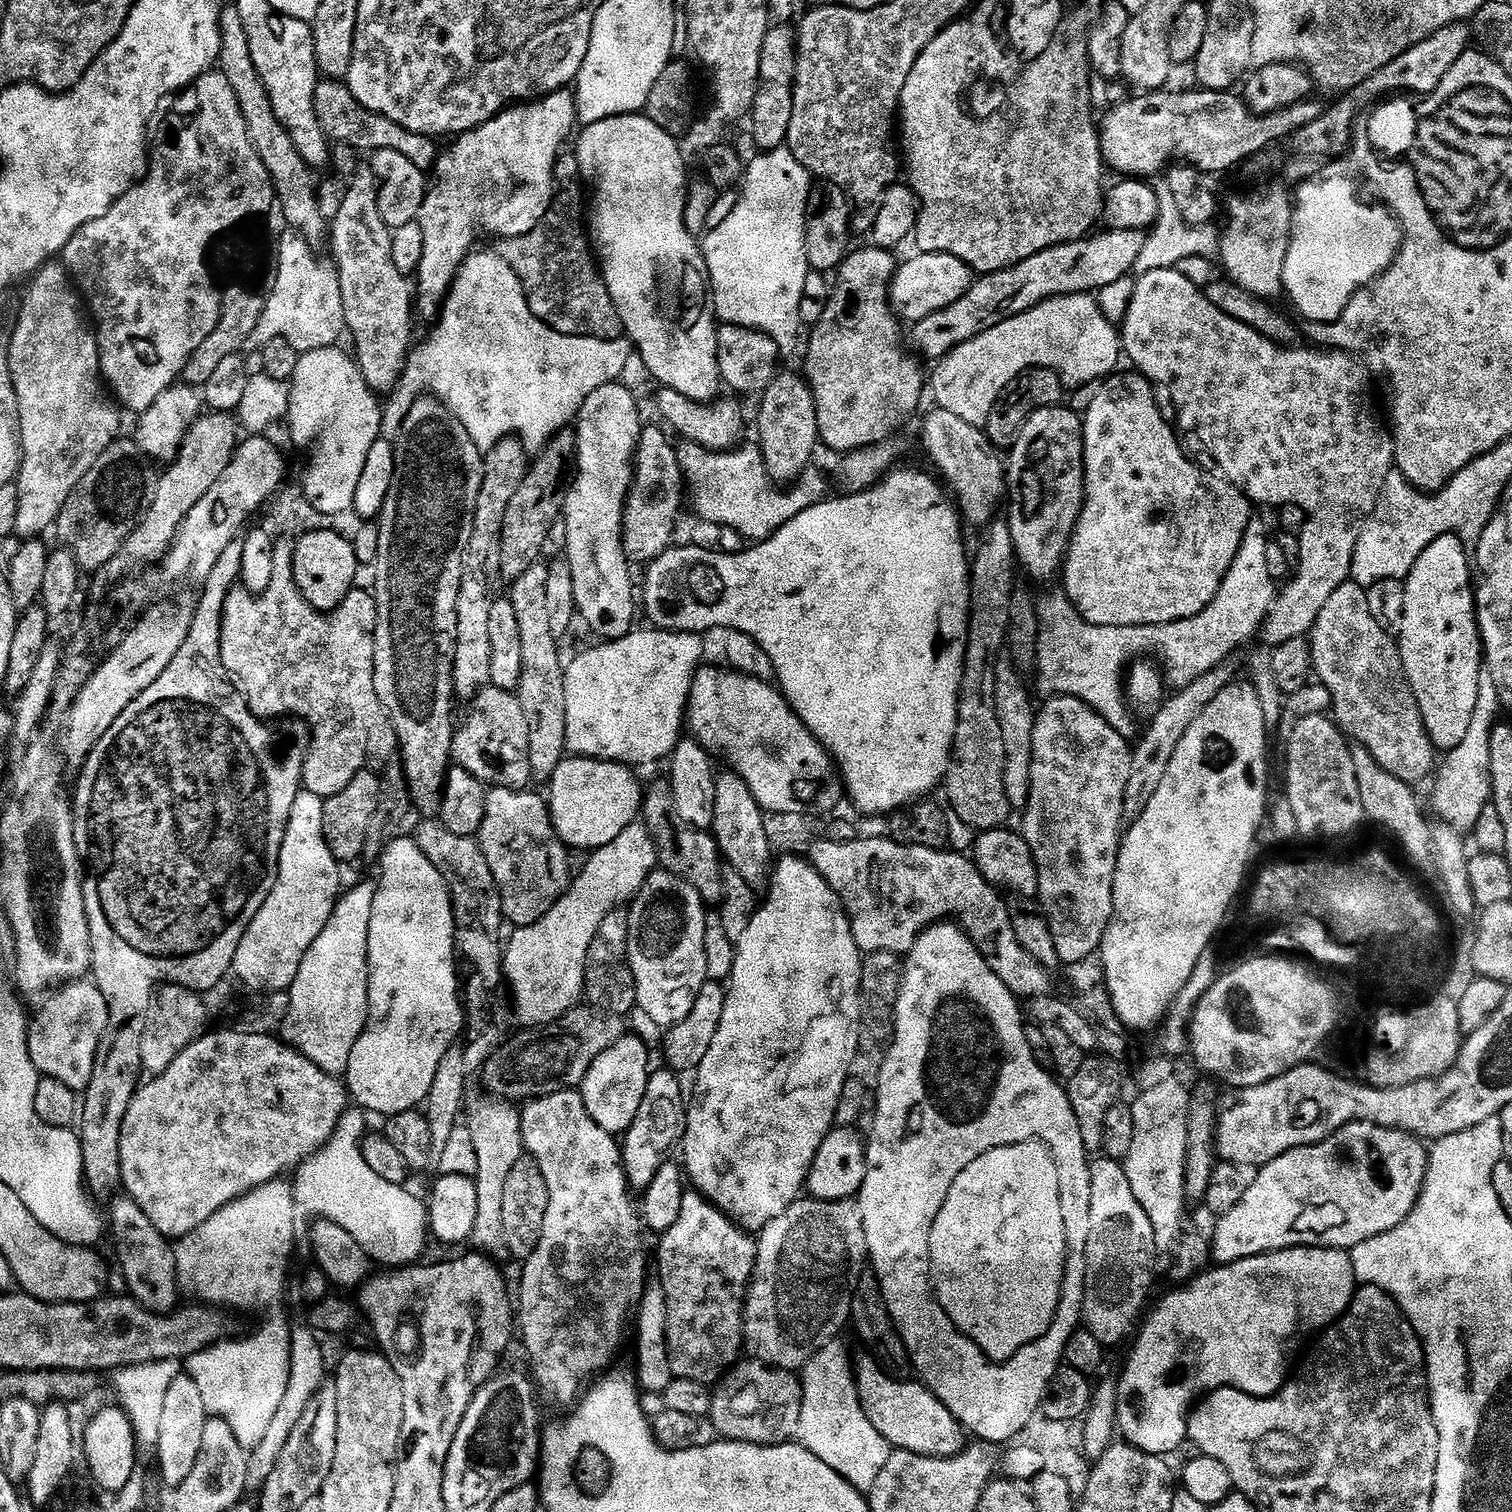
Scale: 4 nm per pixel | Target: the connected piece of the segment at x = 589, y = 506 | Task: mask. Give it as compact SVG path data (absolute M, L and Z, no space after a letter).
M624 382L598 386L590 398L584 400L580 415L574 421L576 434L575 476L567 489L562 509L564 544L568 547L566 559L574 574L574 602L579 619L585 620L600 635L601 641L620 640L634 630L632 624L638 612L638 592L632 589L630 561L624 552L624 508L632 491L636 453L640 446L640 408L636 396Z

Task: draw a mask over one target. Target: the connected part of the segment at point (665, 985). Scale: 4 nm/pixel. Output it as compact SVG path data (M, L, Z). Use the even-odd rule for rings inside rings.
M657 870L646 878L630 904L628 961L636 979L636 1002L661 1030L691 1016L704 984L709 983L706 962L706 926L709 909L690 881Z

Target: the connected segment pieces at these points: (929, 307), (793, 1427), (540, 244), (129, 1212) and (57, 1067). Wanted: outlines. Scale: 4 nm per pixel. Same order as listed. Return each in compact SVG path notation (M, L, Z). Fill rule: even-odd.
M926 252L916 254L913 260L899 265L896 276L892 280L890 299L892 311L901 321L913 325L922 318L930 318L938 310L946 310L946 306L954 306L960 298L972 289L974 273L966 262L954 258L950 254Z
M759 1358L741 1359L719 1381L720 1389L712 1400L710 1419L717 1437L726 1440L745 1440L751 1444L779 1444L792 1442L800 1435L800 1419L802 1418L802 1402L804 1401L804 1385L795 1371L775 1367Z
M561 151L556 160L554 184L558 191L553 195L552 205L548 207L548 213L542 218L542 222L538 222L538 226L534 226L530 234L501 239L497 243L500 245L495 245L494 251L518 274L530 310L543 324L567 336L619 340L625 335L624 323L622 318L618 318L618 310L610 298L610 290L606 290L606 282L600 275L598 260L586 231L586 192L582 187L582 177L575 151Z
M116 1198L111 1201L110 1228L116 1231L120 1239L120 1268L124 1271L124 1280L128 1283L127 1291L132 1299L137 1300L143 1308L151 1312L171 1314L177 1311L182 1291L177 1283L175 1254L169 1237L163 1236L146 1218L142 1206L138 1206L131 1198Z
M88 978L57 987L48 998L41 1006L40 1013L31 1017L28 1026L28 1049L32 1061L44 1076L83 1090L87 1088L92 1071L96 1068L100 1040L108 1028L108 1003Z

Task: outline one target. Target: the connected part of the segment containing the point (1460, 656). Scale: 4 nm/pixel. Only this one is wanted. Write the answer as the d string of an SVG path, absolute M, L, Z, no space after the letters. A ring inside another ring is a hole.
M1449 534L1438 538L1434 542L1430 542L1430 546L1426 546L1426 550L1422 550L1422 554L1418 558L1418 562L1414 562L1412 572L1404 580L1404 589L1406 590L1406 610L1404 611L1404 621L1402 622L1402 630L1398 634L1398 643L1400 646L1400 657L1402 658L1402 666L1406 670L1406 678L1410 682L1410 686L1414 690L1414 698L1418 702L1418 706L1422 710L1422 718L1424 725L1428 731L1428 736L1433 744L1440 750L1451 750L1466 738L1466 730L1470 730L1470 722L1474 718L1474 706L1478 706L1478 694L1480 693L1480 678L1482 675L1482 641L1480 639L1480 627L1476 625L1476 597L1474 595L1474 579L1472 580L1472 572L1468 569L1468 552L1465 541L1461 540L1455 534Z

